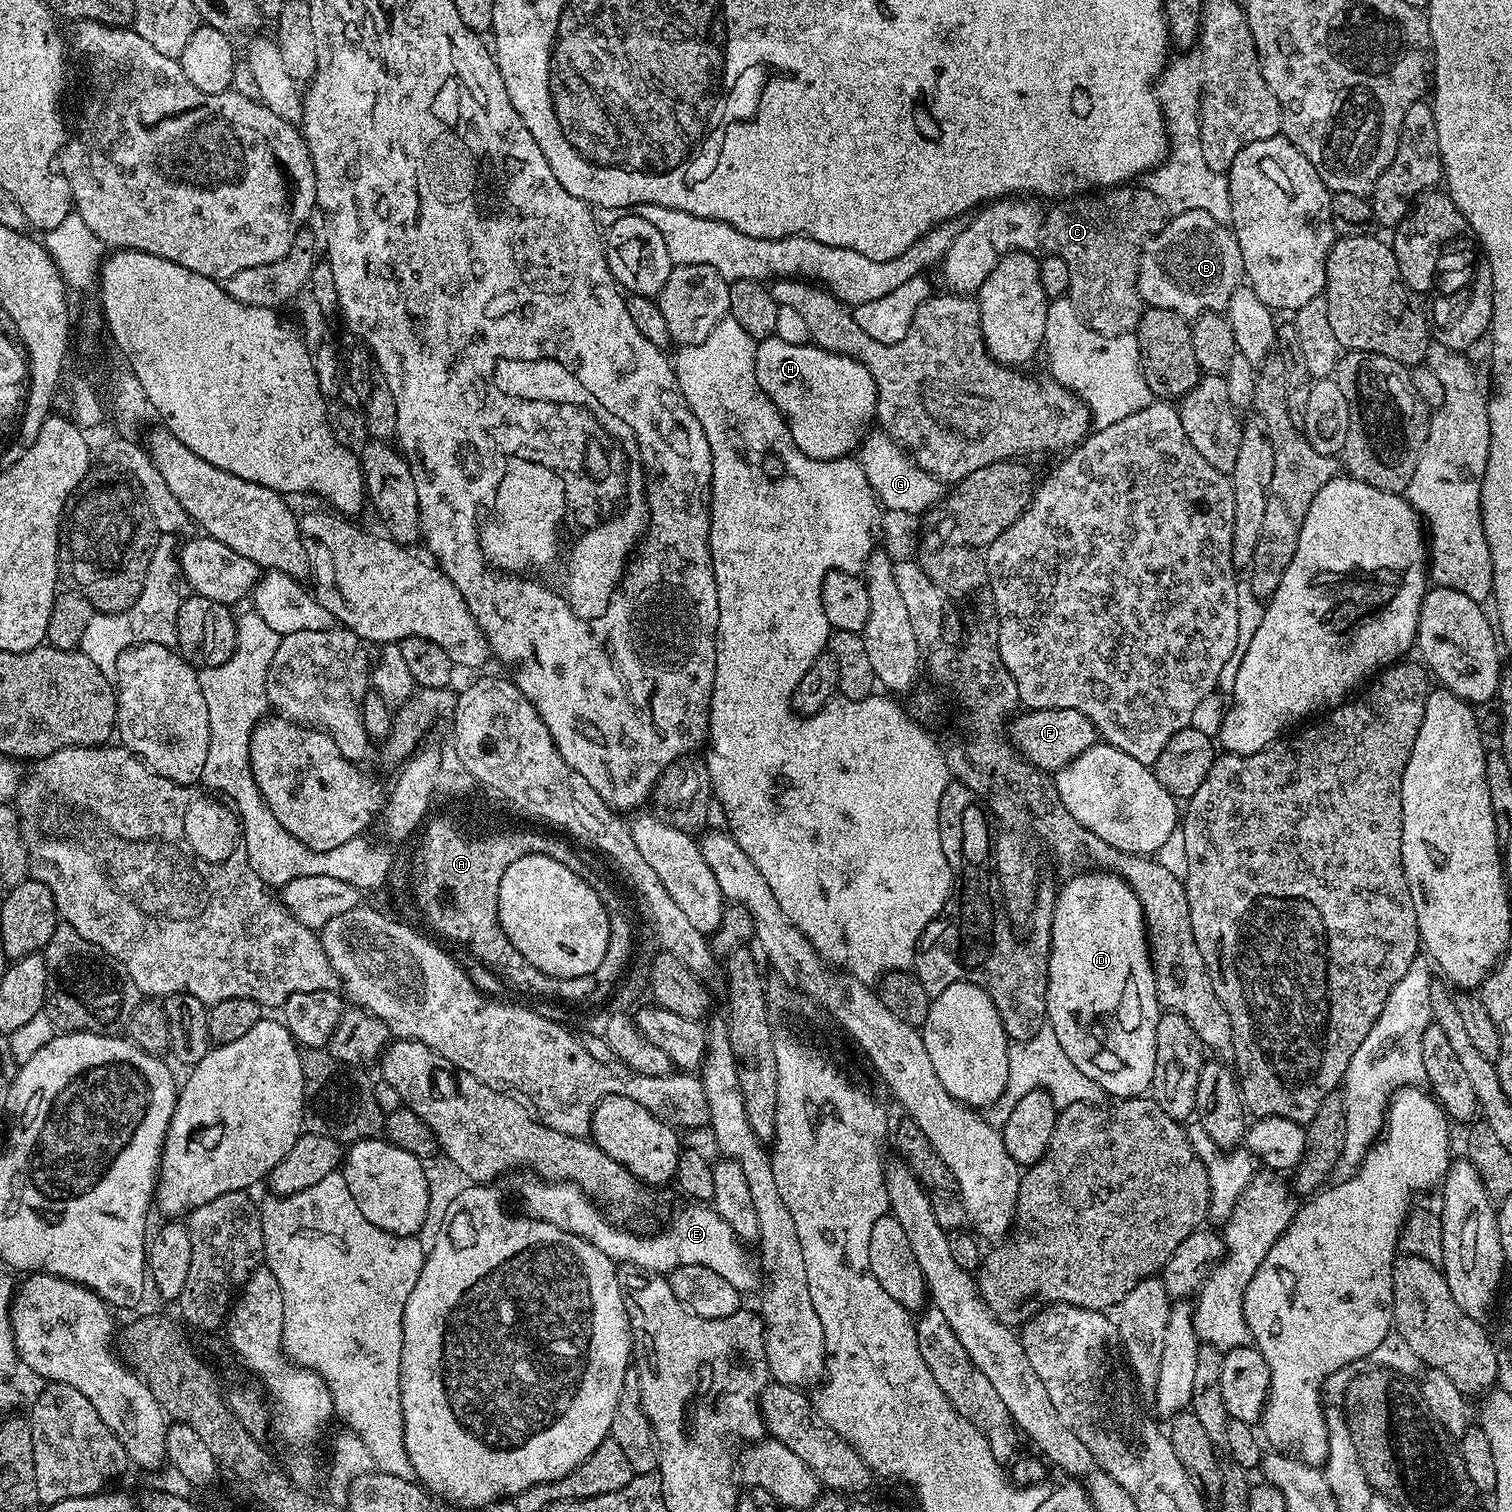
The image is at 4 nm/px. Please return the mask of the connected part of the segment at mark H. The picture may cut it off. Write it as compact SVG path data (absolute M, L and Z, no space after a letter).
M767 336L756 346L756 377L758 386L778 406L784 416L792 441L815 460L842 460L851 457L857 451L861 441L873 427L876 418L876 380L866 370L862 362L852 356L838 352L828 352L817 344L795 344L782 342L777 336Z

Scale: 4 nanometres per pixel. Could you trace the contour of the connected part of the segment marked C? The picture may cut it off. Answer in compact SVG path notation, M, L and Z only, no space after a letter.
M1117 186L1099 194L1065 199L1047 209L1044 223L1040 226L1040 248L1045 253L1062 258L1062 262L1066 262L1066 270L1070 270L1070 286L1066 296L1076 305L1090 331L1108 337L1135 333L1140 315L1146 307L1136 288L1140 254L1149 239L1160 232L1166 223L1166 209L1161 200L1146 186L1132 187L1136 186Z

